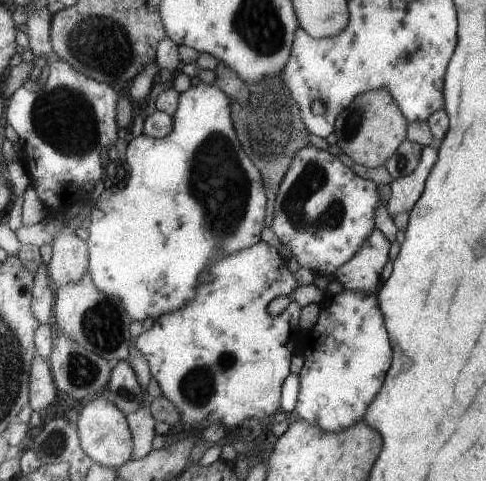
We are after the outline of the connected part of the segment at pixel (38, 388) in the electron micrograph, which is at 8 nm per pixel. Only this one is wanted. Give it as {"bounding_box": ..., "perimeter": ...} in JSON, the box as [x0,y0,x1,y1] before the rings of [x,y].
{"bounding_box":[27,355,56,410],"perimeter":[[[35,355],[31,364],[30,399],[27,400],[31,410],[45,408],[55,398],[56,386],[53,384],[48,361]]]}

